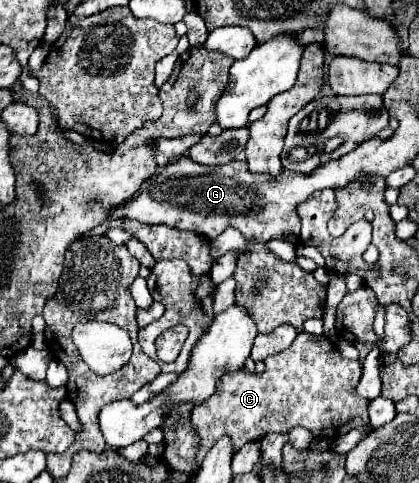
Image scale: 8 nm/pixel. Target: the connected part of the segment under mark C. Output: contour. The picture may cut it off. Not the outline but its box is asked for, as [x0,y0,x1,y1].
[191,332,367,462]

